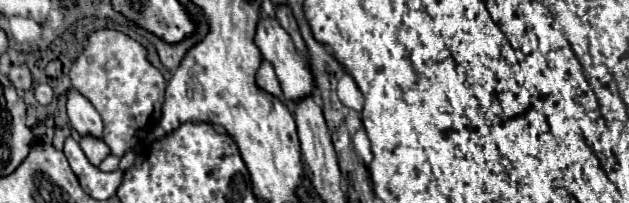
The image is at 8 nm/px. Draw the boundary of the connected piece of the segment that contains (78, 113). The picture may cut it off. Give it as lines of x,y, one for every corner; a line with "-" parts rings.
68,90
66,92
66,108
68,108
70,124
80,136
90,134
90,136
102,138
102,118
88,98
84,98
76,90

